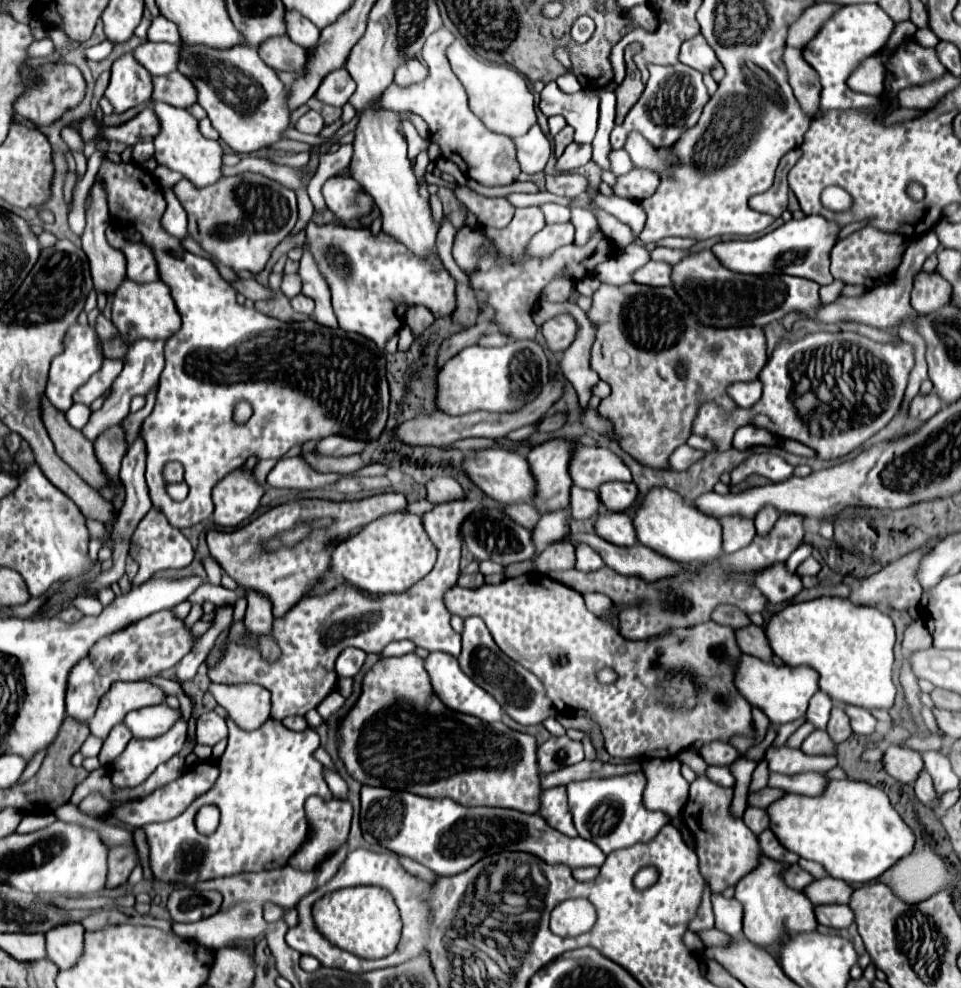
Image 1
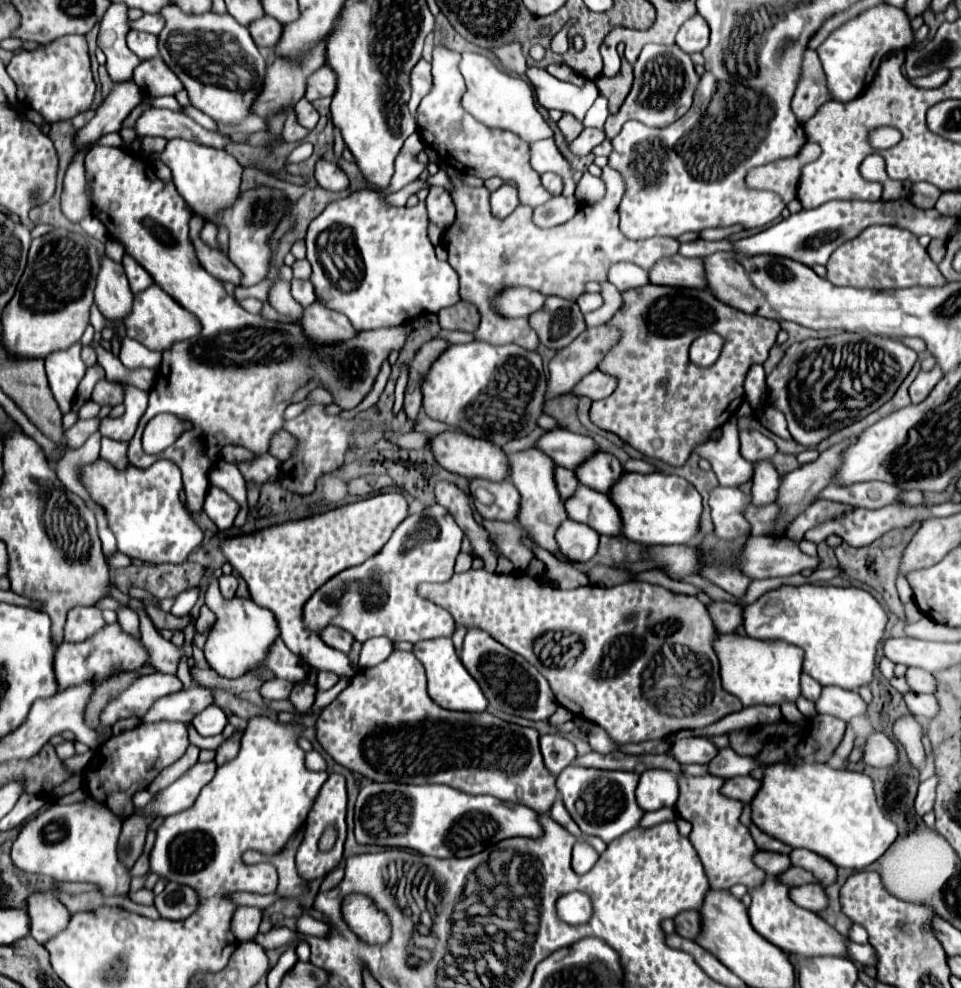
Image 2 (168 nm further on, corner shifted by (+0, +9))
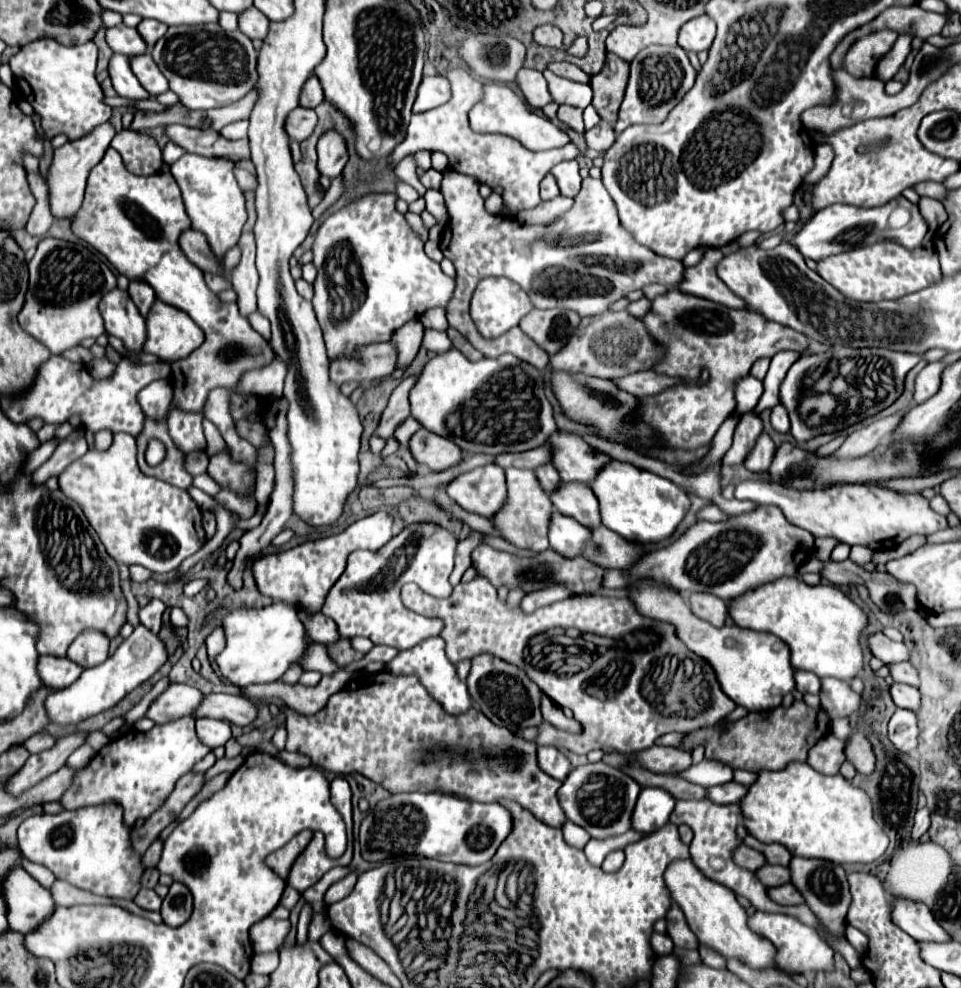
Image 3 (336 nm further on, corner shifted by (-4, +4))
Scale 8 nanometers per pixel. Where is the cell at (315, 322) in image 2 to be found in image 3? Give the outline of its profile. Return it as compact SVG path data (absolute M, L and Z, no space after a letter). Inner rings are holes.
M373 343L363 347L361 359L337 359L331 363L331 379L335 383L343 381L373 381L387 377L397 367L397 351L395 343Z

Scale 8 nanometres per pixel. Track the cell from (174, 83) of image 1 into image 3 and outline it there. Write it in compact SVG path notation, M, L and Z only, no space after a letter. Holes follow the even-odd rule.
M143 53L143 55L137 55L137 57L131 57L131 71L133 75L137 75L139 83L143 85L143 89L149 93L149 95L159 95L159 93L165 93L169 89L167 85L167 79L161 75L159 67L155 65L155 61L151 59L149 53Z

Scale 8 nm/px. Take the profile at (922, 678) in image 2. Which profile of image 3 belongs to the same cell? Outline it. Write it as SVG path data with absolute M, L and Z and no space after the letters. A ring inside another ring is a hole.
M903 661L903 663L889 663L887 667L889 667L889 671L891 671L893 681L897 681L897 683L907 683L907 685L913 685L913 687L919 687L917 671L915 671L915 667L911 667L909 661Z

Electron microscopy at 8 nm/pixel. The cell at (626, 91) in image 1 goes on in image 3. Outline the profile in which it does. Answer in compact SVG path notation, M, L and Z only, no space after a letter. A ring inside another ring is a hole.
M607 53L601 73L591 77L591 87L595 93L593 107L599 113L599 117L611 125L615 125L617 111L623 101L627 75L629 75L629 63L613 53Z

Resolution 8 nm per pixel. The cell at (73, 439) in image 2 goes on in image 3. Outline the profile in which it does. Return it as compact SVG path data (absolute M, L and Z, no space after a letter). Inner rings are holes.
M79 439L75 443L71 441L63 441L57 445L55 453L51 455L51 459L47 459L33 475L31 475L31 483L33 485L43 485L49 477L59 475L69 463L73 463L75 459L79 459L83 453L87 453L87 441Z

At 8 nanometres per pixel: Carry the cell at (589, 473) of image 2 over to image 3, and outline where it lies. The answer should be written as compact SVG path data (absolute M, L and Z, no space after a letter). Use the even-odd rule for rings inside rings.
M555 431L547 439L551 447L555 447L555 455L551 455L551 465L559 471L563 481L583 481L591 483L593 477L601 471L601 467L611 459L605 453L595 451L589 443L583 443L579 435L567 431Z

